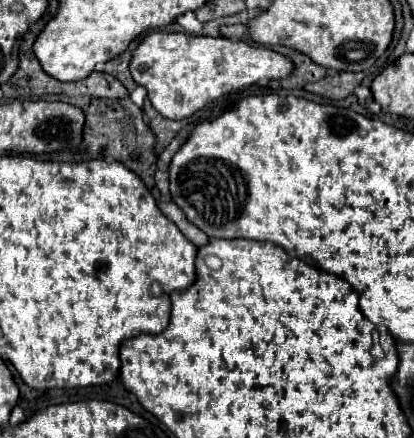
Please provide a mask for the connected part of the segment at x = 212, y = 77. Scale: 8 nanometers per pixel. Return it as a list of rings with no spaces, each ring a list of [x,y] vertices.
[[[149,33],[131,59],[133,79],[147,87],[153,107],[167,119],[185,119],[231,91],[249,87],[261,79],[283,79],[295,71],[295,63],[267,47],[253,47],[227,37],[193,37],[185,33]]]

